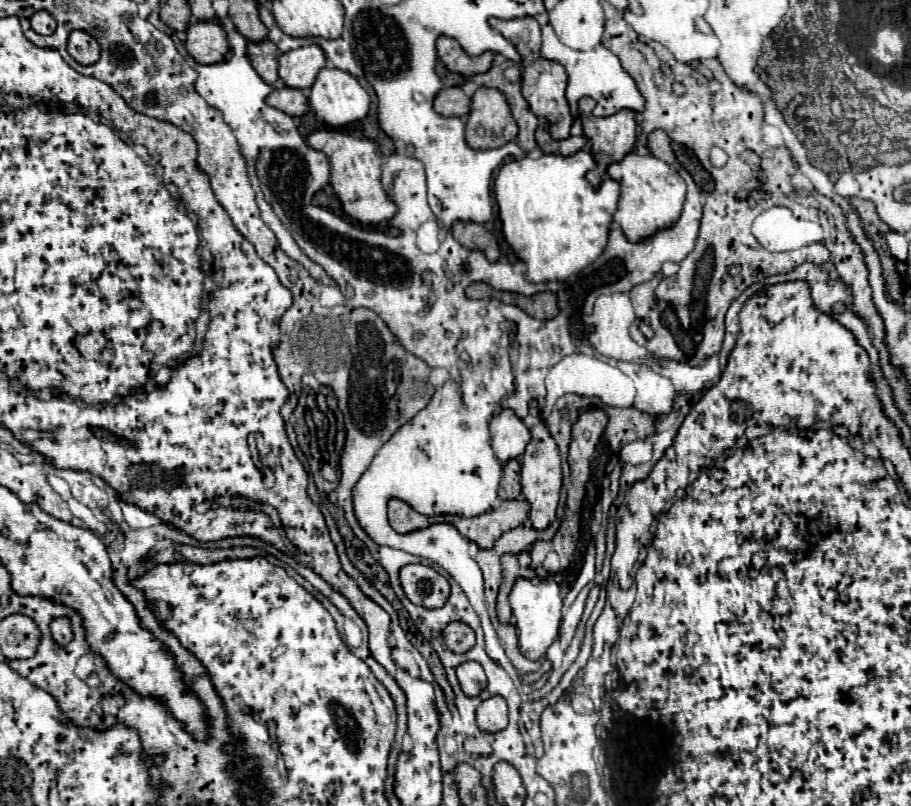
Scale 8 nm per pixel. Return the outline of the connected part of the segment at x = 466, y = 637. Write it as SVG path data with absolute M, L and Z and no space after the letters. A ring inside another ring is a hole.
M454 620L450 622L444 630L442 630L442 638L446 642L446 646L452 650L452 652L468 652L472 646L474 646L474 632L472 628L468 628L468 624L460 622L460 620Z

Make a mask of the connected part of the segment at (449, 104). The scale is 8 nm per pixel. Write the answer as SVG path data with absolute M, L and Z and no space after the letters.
M442 88L434 100L434 110L440 116L466 116L470 112L470 98L458 88Z

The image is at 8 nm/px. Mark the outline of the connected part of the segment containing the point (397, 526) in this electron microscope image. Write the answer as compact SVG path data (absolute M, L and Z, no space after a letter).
M390 500L388 516L390 516L390 526L400 534L410 534L414 528L416 530L428 528L434 522L434 518L428 518L428 516L422 516L422 514L414 512L402 500Z

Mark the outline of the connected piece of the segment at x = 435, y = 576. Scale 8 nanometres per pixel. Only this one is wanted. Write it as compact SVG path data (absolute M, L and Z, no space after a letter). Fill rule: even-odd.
M406 564L400 568L400 582L410 602L424 608L440 608L450 596L450 586L432 566Z

